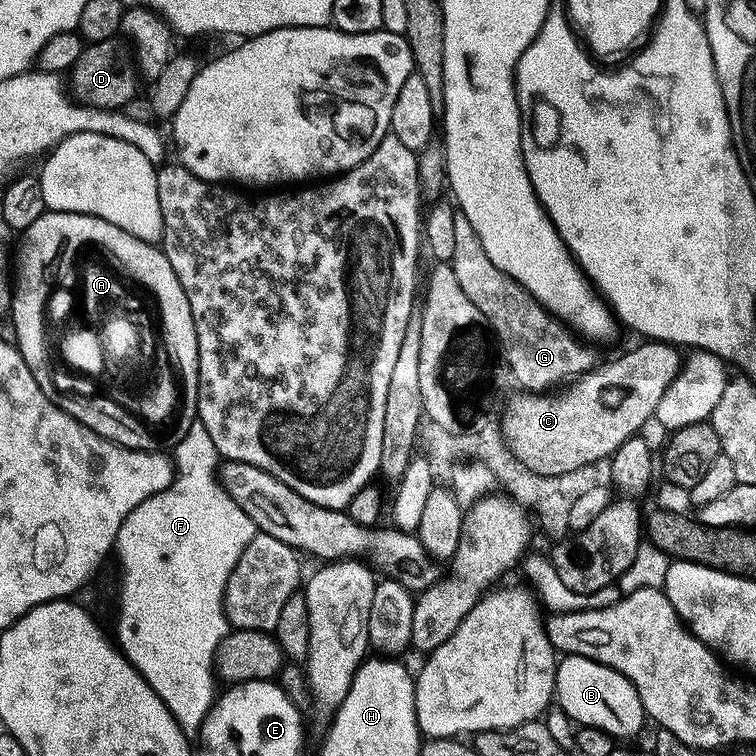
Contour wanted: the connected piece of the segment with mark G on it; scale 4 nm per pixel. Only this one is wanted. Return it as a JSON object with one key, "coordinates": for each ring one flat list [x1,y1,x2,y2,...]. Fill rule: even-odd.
{"coordinates":[[462,211,456,213,454,231,458,241,451,262,454,274,458,274,458,283,462,285,466,298,482,310,493,337,502,349,502,360,511,379,513,376,524,387,521,389,525,393,548,394,559,389,556,388,559,384,571,385,581,376,595,371,598,367,597,349,549,314,517,280,490,262,490,254,486,254,474,226,470,226,470,218,466,218]]}

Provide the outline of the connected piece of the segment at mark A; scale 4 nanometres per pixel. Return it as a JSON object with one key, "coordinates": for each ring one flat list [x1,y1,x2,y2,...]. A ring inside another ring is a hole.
{"coordinates":[[46,211,44,216,38,218,36,222,27,230,27,232,23,233,21,242,18,244,18,255,14,260,14,291,12,293,12,311,10,313,10,320,13,320,16,323,16,337,14,337,15,343,18,345,20,349,20,353,24,355,25,362,30,366,30,370,34,374,34,378,38,378,38,386,42,386,42,390,46,394,46,398,50,398,50,402,55,402,56,396,54,394,50,394,50,386,52,386,52,380,50,380,50,372,48,372,48,364,44,362,46,360,46,346,44,344,70,344,70,358,72,358,72,374,76,376,76,384,78,384,78,392,66,402,62,406,62,402,60,402,60,409,63,410,66,414,70,414,70,418,74,418,78,422,82,422,82,426,86,426,90,430,94,430,94,434,98,434,102,438,106,438,110,442,114,442,115,444,120,444,124,448,129,448,130,450,138,450,139,452,162,452,167,453,168,448,176,448,180,443,183,442,184,439,188,436,188,431,191,430,192,424,197,423,198,420,198,386,200,382,190,382,188,378,186,378,186,370,184,370,184,366,182,366,182,360,186,362,186,364,194,364,194,362,198,362,198,358,200,357,200,351,198,350,198,334,196,333,196,327,194,326,194,314,190,310,190,298,186,298,186,290,182,290,182,282,178,282,178,274,174,274,174,266,170,266,170,258,166,258,166,254,164,253,163,247,147,244,146,242,142,242,142,238,134,238,134,234,126,234,126,230,118,230,118,226,114,226,110,222,106,222,105,220,99,220,98,218,94,218,93,216,83,216,82,214,70,214,69,212,50,212],[156,396,172,396,172,404,174,406,170,406,170,412,164,416,164,418,160,418,160,420,152,420,150,416,148,416,148,434,146,434,146,438,144,436,140,436,140,432,136,432,136,428,130,428,124,420,120,420,120,418,116,418,116,416,122,416,122,414,116,414,118,410,120,412,128,412,128,416,130,416,130,422,134,422,134,426,136,426,136,414,140,414,140,412,144,412,144,404,146,402,150,402,152,398,156,398]]}

